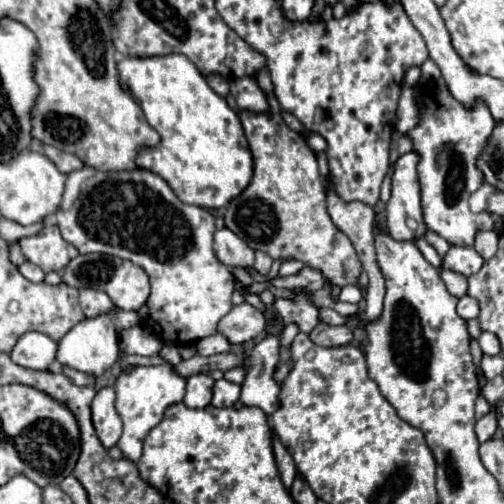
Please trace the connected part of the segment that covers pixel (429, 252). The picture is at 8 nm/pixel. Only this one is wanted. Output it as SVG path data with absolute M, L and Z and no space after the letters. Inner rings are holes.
M415 239L415 245L419 247L419 251L423 253L423 257L435 267L435 269L441 269L441 261L443 261L443 257L425 241L425 239Z

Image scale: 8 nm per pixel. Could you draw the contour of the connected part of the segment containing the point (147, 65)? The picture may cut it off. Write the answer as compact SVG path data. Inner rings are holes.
M171 53L163 57L123 57L117 63L117 71L119 83L131 91L137 103L141 103L147 123L161 137L155 147L139 147L135 161L139 169L149 169L163 177L183 203L199 205L205 209L219 209L227 205L249 185L253 175L253 159L241 121L237 113L227 105L227 101L207 85L207 81L185 55Z

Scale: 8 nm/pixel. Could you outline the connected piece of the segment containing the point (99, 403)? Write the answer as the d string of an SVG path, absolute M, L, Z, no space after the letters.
M103 387L97 391L93 403L91 403L91 413L93 413L93 425L97 431L99 441L111 449L117 445L121 433L123 433L123 425L121 425L121 417L115 409L115 391L113 387Z

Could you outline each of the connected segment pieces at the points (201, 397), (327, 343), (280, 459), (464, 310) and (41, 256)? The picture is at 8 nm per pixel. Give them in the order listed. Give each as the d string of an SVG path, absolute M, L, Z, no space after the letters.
M193 375L187 379L187 393L183 403L191 409L203 409L211 403L213 397L213 379L209 375Z
M319 323L311 333L311 341L319 347L343 347L353 341L353 331L345 325L327 325Z
M273 441L273 453L275 453L275 461L277 461L277 467L279 467L279 473L281 473L281 481L285 485L285 489L289 491L293 487L293 481L297 477L297 469L295 469L295 463L293 463L293 457L287 453L287 449L277 441Z
M465 295L465 297L461 297L461 299L459 299L457 313L459 313L463 319L475 319L475 317L479 317L481 309L479 309L477 301L473 301L473 297Z
M45 225L41 233L23 237L17 243L23 255L45 273L65 269L65 265L69 265L69 261L79 255L75 245L69 245L55 225Z

